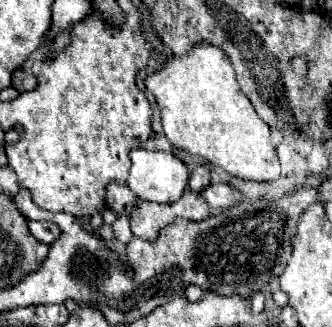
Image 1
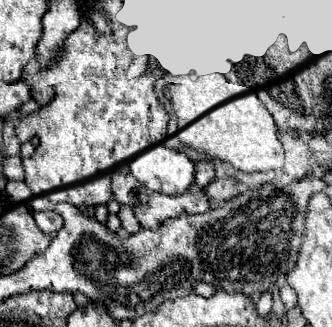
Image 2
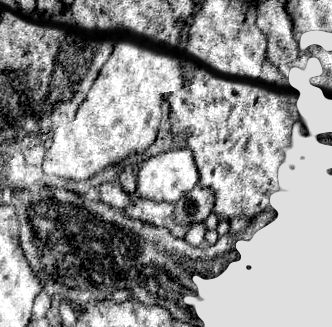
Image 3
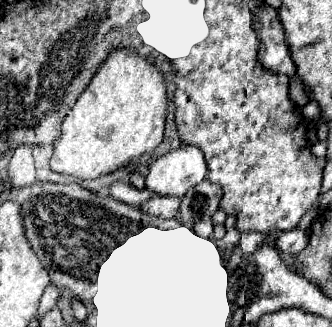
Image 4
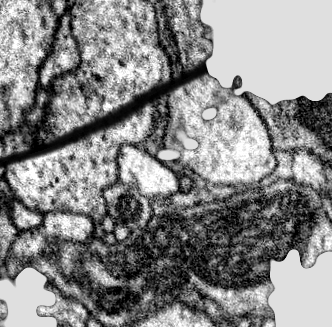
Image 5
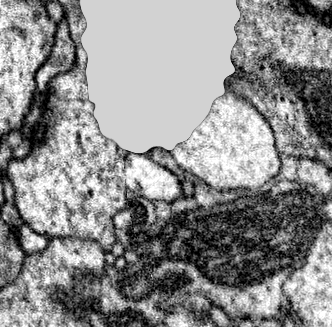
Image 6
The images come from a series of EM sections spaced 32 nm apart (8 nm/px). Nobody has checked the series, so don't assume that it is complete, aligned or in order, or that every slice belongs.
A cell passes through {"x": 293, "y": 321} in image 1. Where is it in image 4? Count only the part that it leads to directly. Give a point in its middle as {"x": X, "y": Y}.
{"x": 52, "y": 321}

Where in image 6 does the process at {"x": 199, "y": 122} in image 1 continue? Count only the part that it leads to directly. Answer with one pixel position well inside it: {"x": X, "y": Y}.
{"x": 220, "y": 140}

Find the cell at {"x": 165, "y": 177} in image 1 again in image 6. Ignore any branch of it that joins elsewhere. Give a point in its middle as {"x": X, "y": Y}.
{"x": 140, "y": 175}

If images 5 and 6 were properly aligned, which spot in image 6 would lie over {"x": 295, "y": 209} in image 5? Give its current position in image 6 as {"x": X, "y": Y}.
{"x": 297, "y": 209}

